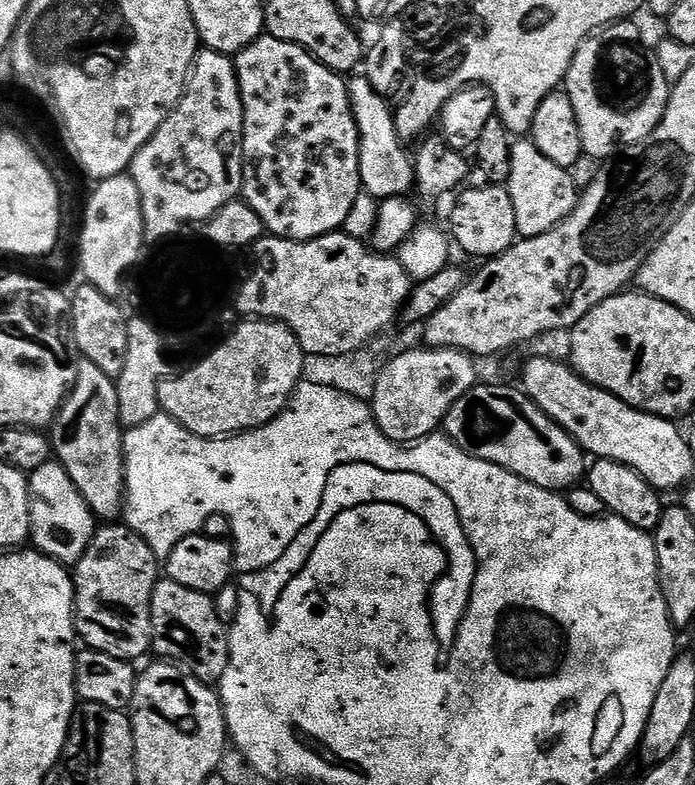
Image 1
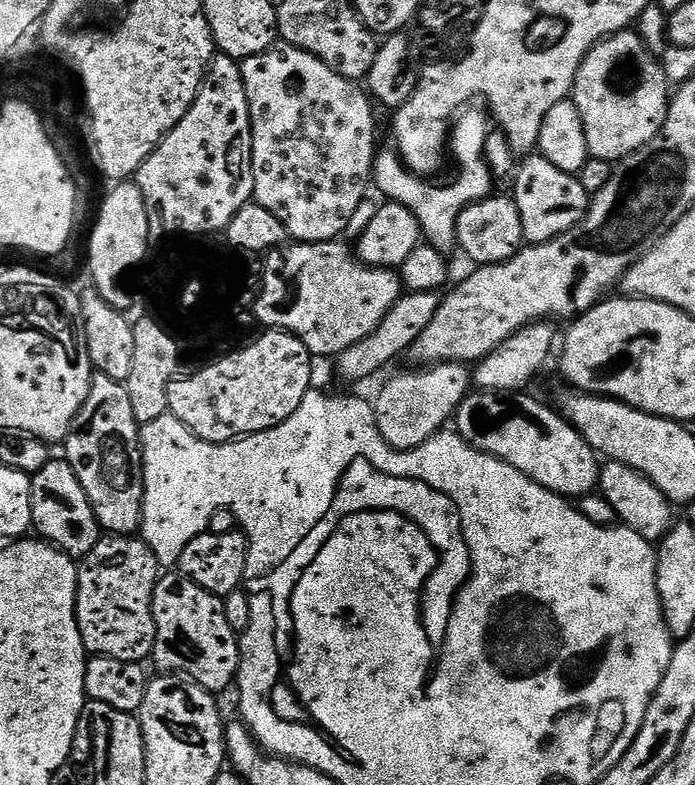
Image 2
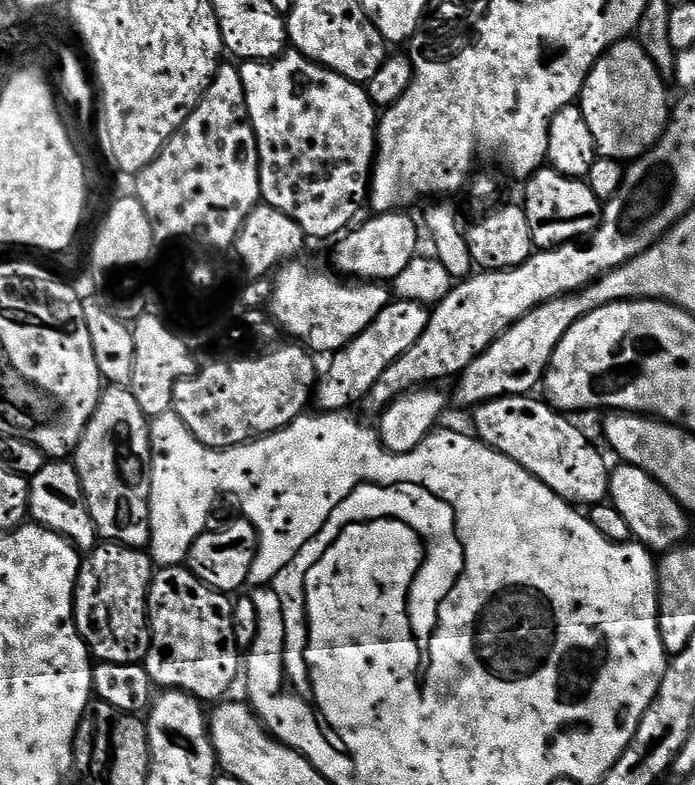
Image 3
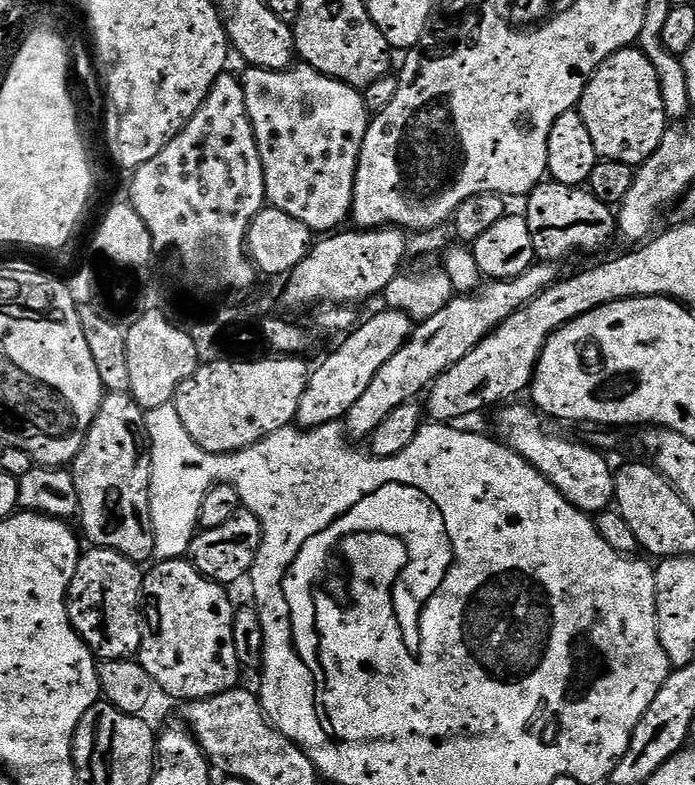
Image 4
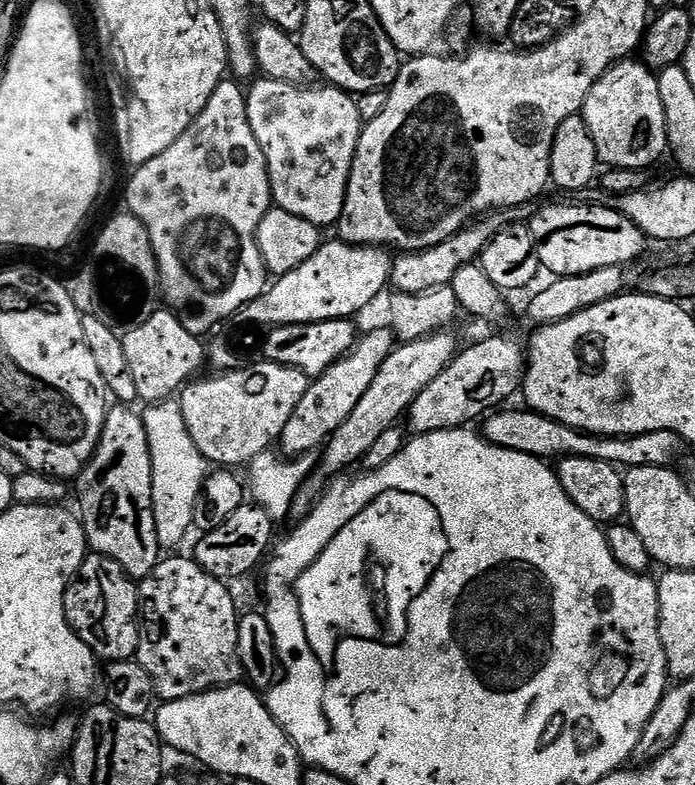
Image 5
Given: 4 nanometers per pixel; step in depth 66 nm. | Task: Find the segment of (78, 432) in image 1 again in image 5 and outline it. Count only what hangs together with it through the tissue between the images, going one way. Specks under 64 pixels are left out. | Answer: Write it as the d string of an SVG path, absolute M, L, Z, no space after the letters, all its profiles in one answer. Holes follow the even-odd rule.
M132 406L109 407L96 452L89 458L88 465L79 476L75 477L74 496L76 492L76 500L80 503L78 515L84 526L89 549L95 555L118 562L118 566L122 566L122 570L126 570L126 574L131 576L133 581L139 582L147 578L154 566L160 563L162 549L158 542L158 530L152 512L150 442L146 438L144 417L139 411L135 412L136 410Z

